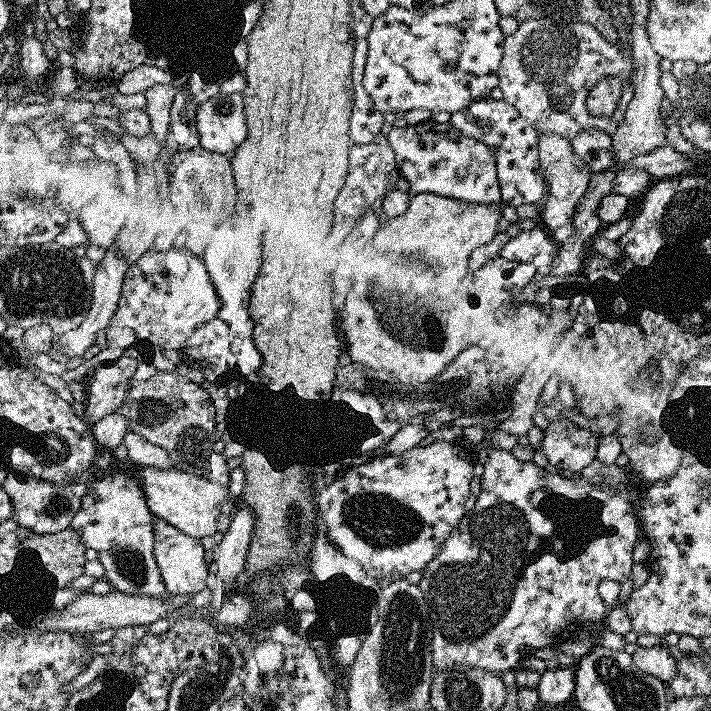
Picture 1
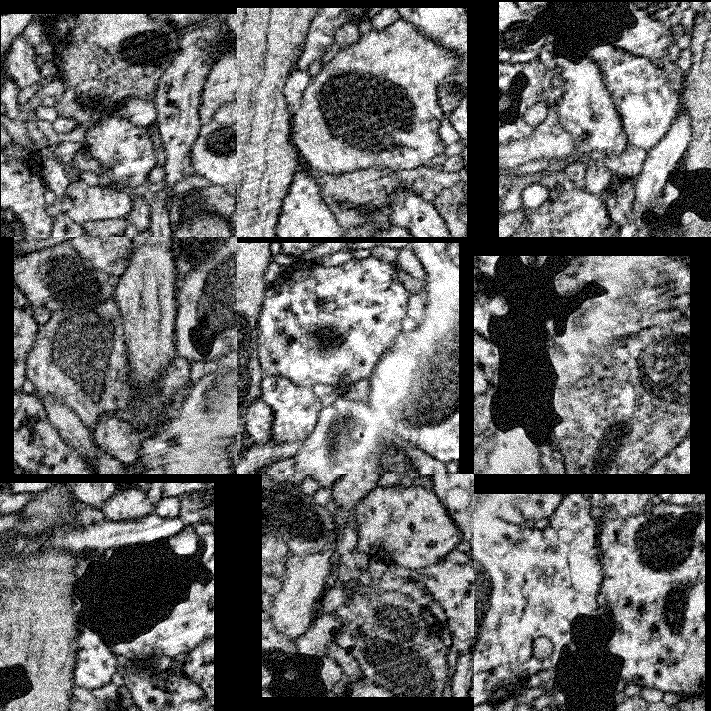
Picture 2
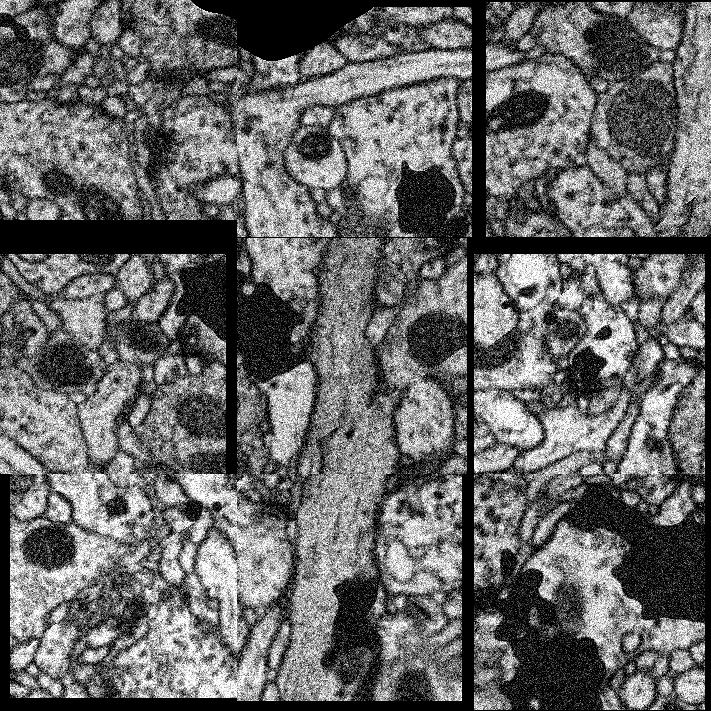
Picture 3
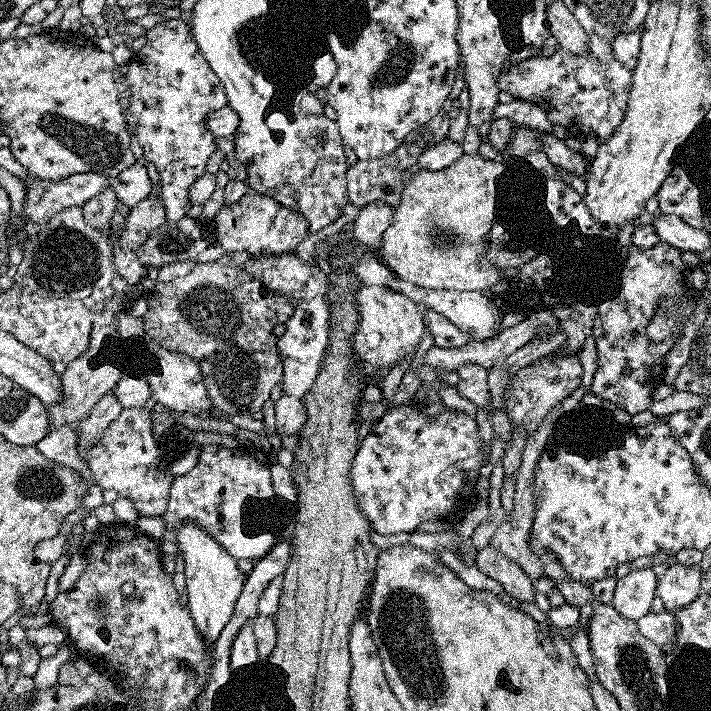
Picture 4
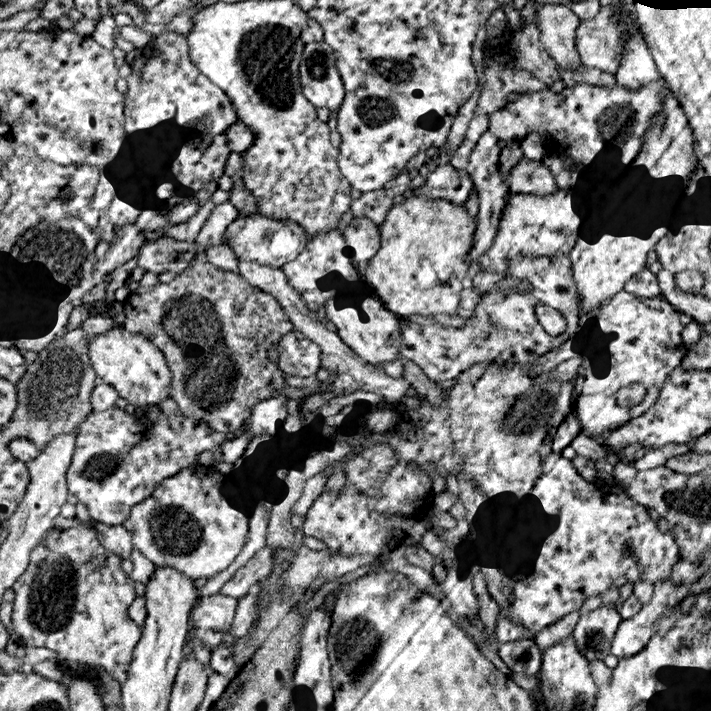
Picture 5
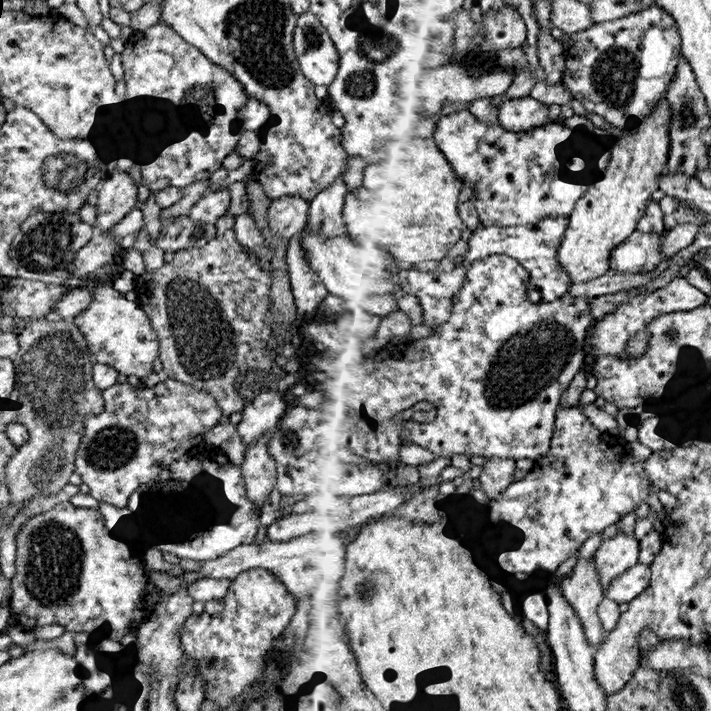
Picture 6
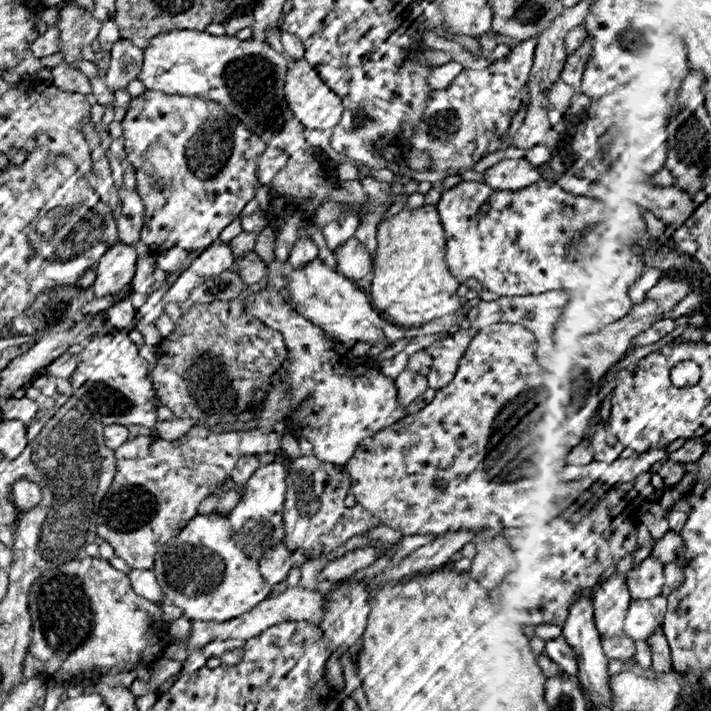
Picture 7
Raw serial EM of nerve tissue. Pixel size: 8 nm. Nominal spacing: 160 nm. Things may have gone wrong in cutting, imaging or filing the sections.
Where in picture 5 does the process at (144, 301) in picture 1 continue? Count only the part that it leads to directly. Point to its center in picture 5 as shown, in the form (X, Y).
(253, 238)

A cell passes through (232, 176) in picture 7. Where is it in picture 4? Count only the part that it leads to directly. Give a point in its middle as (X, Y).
(173, 91)

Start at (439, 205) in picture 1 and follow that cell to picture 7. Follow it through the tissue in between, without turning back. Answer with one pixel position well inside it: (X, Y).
(412, 283)

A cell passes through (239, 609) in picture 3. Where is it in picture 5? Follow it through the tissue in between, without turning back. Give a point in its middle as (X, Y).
(170, 597)

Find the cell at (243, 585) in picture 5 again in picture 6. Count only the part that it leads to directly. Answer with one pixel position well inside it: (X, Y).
(288, 527)

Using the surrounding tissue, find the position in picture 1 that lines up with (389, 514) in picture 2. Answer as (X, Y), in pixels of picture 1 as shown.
(165, 284)

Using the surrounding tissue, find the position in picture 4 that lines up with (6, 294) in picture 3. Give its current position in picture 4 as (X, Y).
(4, 200)

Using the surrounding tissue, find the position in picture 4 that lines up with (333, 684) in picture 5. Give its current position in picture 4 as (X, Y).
(388, 657)

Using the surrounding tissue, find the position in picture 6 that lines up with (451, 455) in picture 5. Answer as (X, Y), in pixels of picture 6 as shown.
(452, 403)

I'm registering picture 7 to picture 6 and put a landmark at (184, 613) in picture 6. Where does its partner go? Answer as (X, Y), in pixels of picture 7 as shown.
(201, 669)

